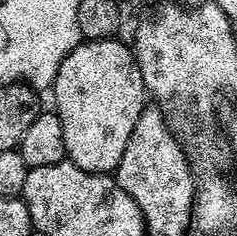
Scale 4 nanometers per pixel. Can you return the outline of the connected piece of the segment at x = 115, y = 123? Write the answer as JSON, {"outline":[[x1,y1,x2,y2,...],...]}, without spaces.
{"outline":[[112,36,80,41,61,60,53,87,53,110,65,131,67,158,77,168,94,174,111,174,119,167,133,124,137,124,137,116,141,116,149,94,134,49,119,40]]}

